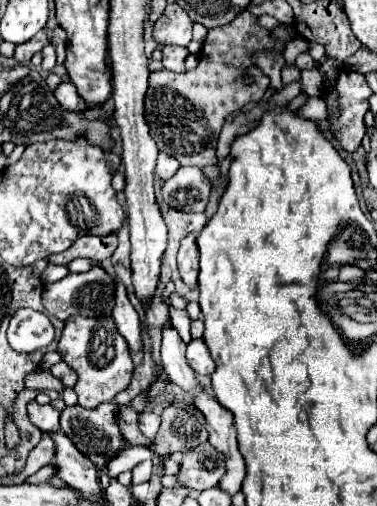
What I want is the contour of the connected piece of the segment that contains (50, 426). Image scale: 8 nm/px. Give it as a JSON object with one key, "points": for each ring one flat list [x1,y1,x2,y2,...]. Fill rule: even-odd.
{"points":[[35,400,31,404,27,404,27,414,31,424,35,424,41,432,57,432,59,430,59,412,47,404,41,406]]}

